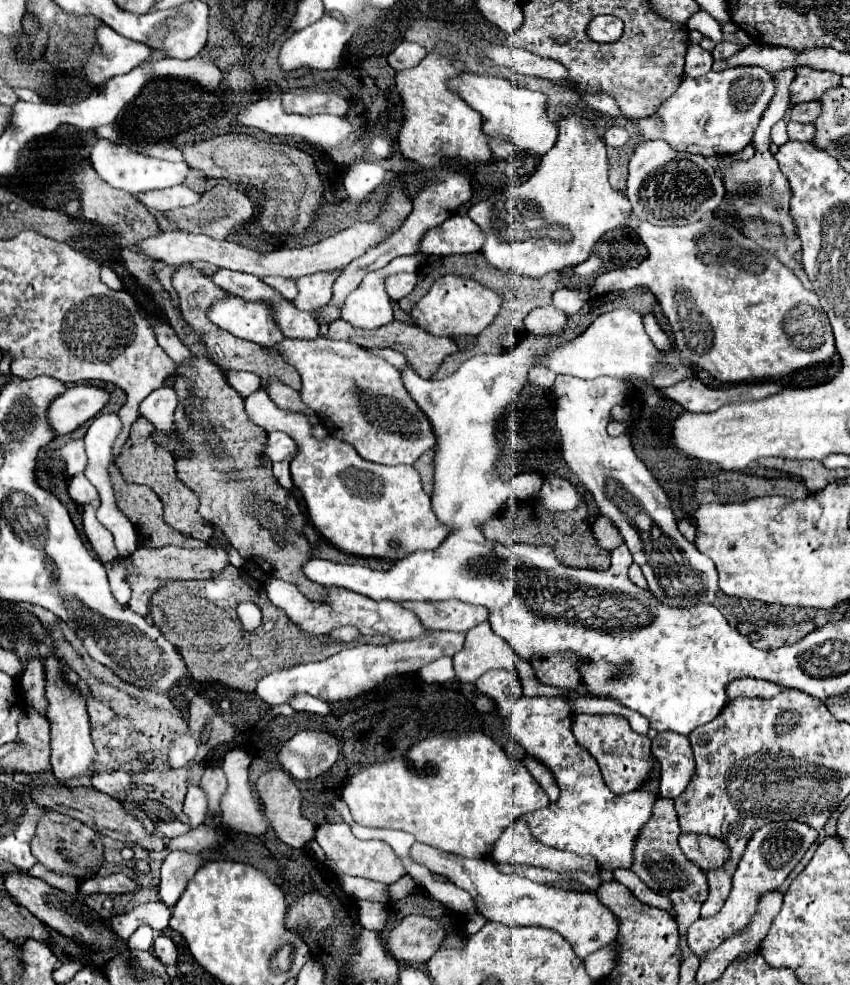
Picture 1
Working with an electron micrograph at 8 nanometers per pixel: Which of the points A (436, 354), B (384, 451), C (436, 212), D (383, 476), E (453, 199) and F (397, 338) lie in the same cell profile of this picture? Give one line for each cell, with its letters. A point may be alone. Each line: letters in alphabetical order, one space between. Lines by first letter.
A F
B
C E
D

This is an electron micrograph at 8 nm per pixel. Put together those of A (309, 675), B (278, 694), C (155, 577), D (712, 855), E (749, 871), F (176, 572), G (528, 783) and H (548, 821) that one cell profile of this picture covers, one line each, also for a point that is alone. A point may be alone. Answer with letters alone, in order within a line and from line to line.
A B
C F
D
E
G
H

